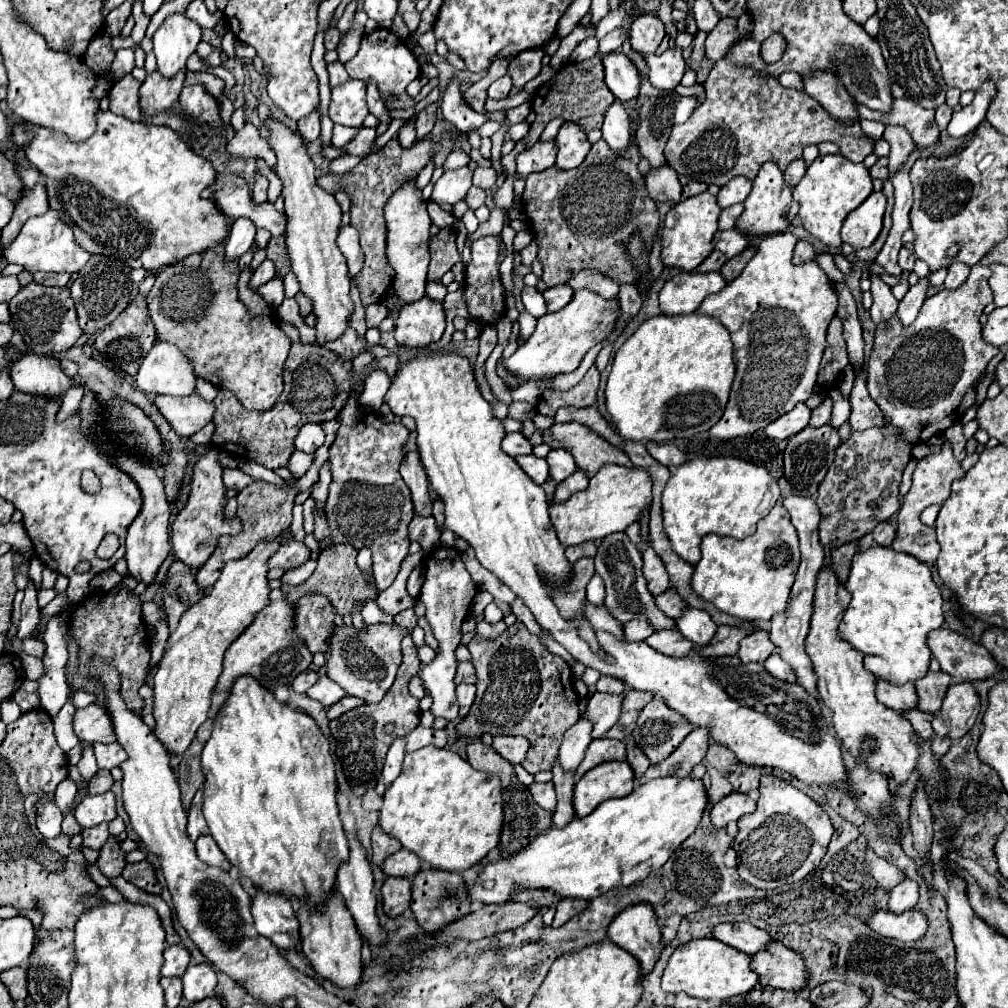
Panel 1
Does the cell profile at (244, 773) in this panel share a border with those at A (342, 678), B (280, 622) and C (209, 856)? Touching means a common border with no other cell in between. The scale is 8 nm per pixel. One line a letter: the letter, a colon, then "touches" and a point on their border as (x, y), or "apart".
A: apart
B: touches (254, 679)
C: touches (220, 850)

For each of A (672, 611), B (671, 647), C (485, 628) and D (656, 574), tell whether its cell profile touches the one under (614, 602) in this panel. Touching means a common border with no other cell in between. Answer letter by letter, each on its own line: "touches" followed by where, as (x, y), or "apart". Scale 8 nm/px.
A: touches (661, 609)
B: touches (665, 629)
C: apart
D: touches (644, 575)

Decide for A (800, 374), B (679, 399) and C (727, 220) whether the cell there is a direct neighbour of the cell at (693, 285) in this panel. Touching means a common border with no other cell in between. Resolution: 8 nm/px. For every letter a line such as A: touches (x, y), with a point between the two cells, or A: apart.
A: touches (709, 295)
B: touches (677, 315)
C: apart

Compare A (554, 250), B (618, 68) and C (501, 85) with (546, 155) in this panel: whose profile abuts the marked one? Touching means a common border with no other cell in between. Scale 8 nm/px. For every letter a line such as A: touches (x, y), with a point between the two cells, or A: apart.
A: touches (538, 171)
B: apart
C: apart

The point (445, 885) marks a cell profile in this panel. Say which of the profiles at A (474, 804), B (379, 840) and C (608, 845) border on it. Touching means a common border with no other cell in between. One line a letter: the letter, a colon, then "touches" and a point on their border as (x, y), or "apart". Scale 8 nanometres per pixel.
A: touches (441, 869)
B: apart
C: touches (451, 923)

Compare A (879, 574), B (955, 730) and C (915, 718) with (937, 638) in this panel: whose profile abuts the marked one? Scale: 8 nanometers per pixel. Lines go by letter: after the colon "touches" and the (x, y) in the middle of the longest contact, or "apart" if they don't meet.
A: touches (927, 639)
B: touches (961, 680)
C: apart

